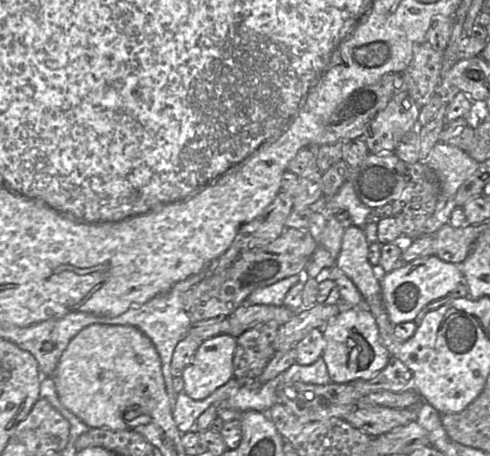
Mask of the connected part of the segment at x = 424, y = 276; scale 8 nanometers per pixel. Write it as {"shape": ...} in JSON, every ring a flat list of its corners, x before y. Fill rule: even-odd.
{"shape":[[436,255,400,263,380,281,382,298,388,318,393,325,414,321,418,313,429,303,447,296,463,280,459,266,441,260]]}

